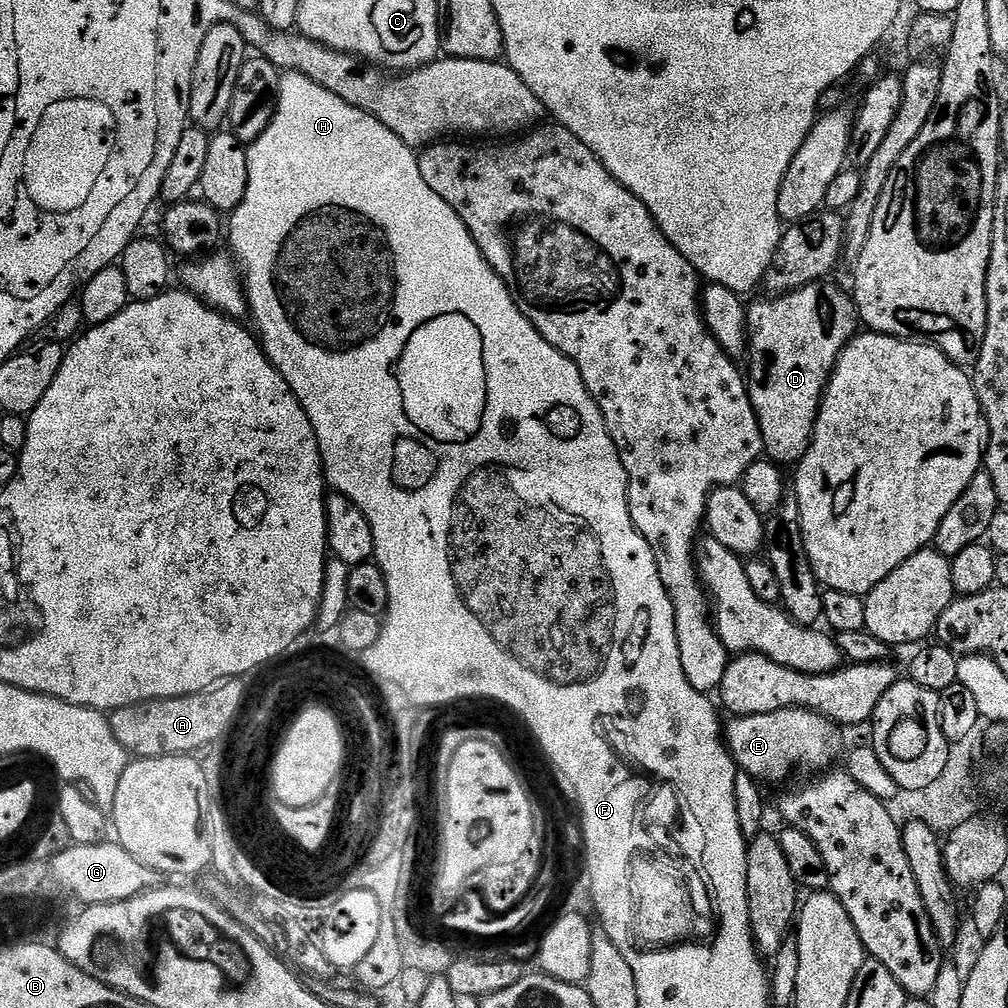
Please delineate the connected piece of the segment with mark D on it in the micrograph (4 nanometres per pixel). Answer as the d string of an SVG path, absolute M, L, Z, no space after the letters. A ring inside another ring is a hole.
M832 282L808 284L797 292L756 300L746 308L748 397L760 423L767 459L781 466L795 465L811 446L828 379L840 351L857 335L861 323L855 299L828 283Z

